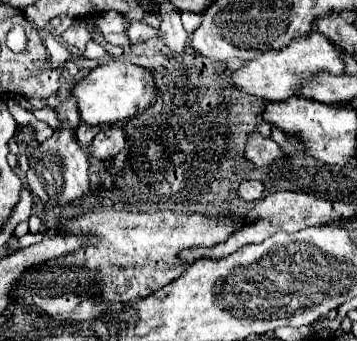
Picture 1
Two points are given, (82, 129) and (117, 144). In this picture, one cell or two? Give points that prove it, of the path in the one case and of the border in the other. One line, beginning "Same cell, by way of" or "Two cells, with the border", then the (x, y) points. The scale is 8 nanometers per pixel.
Two cells, with the border (86, 150), (95, 138), (95, 135), (102, 129), (102, 126)

